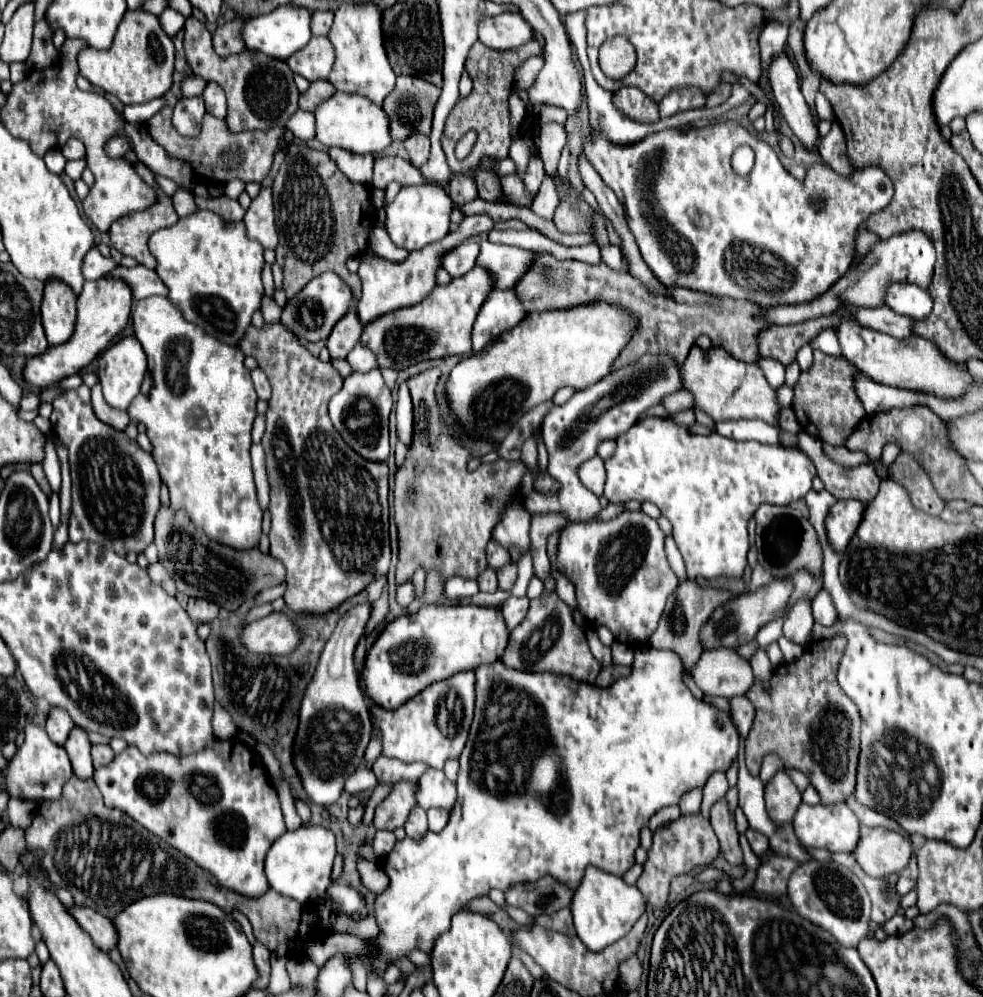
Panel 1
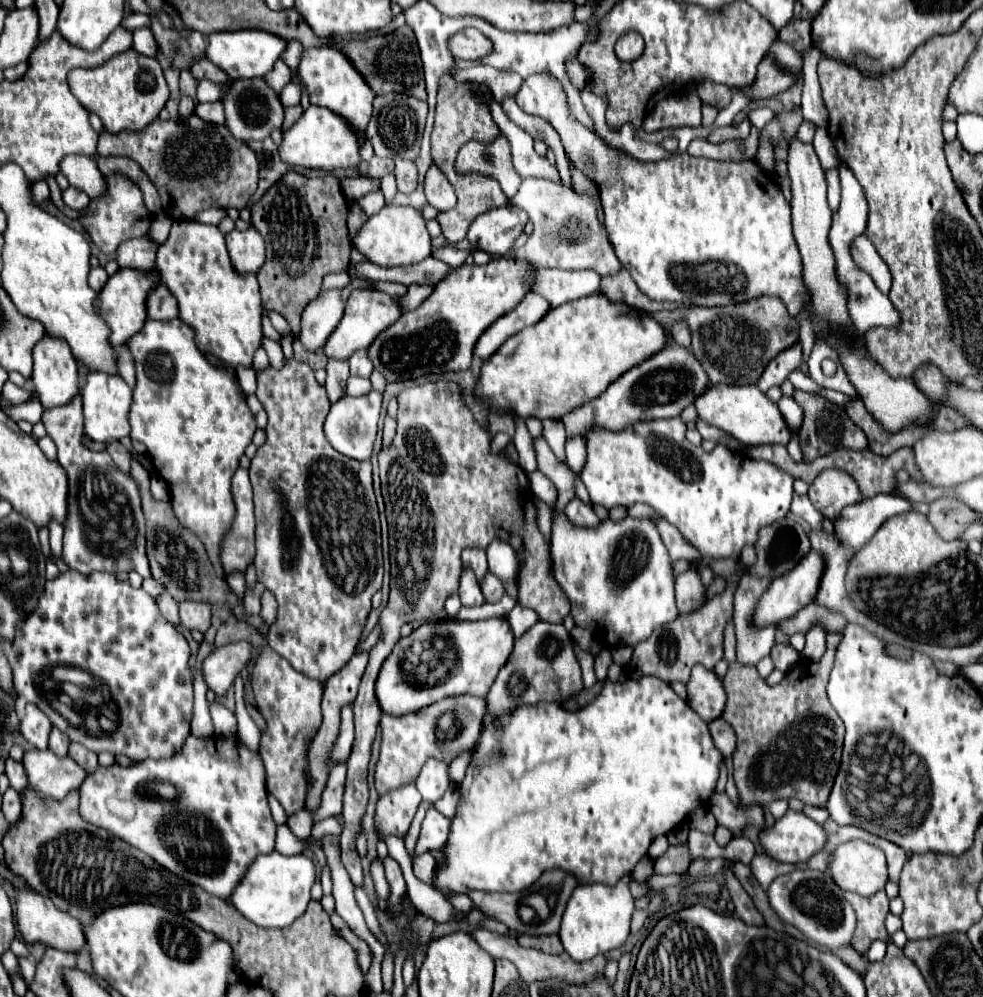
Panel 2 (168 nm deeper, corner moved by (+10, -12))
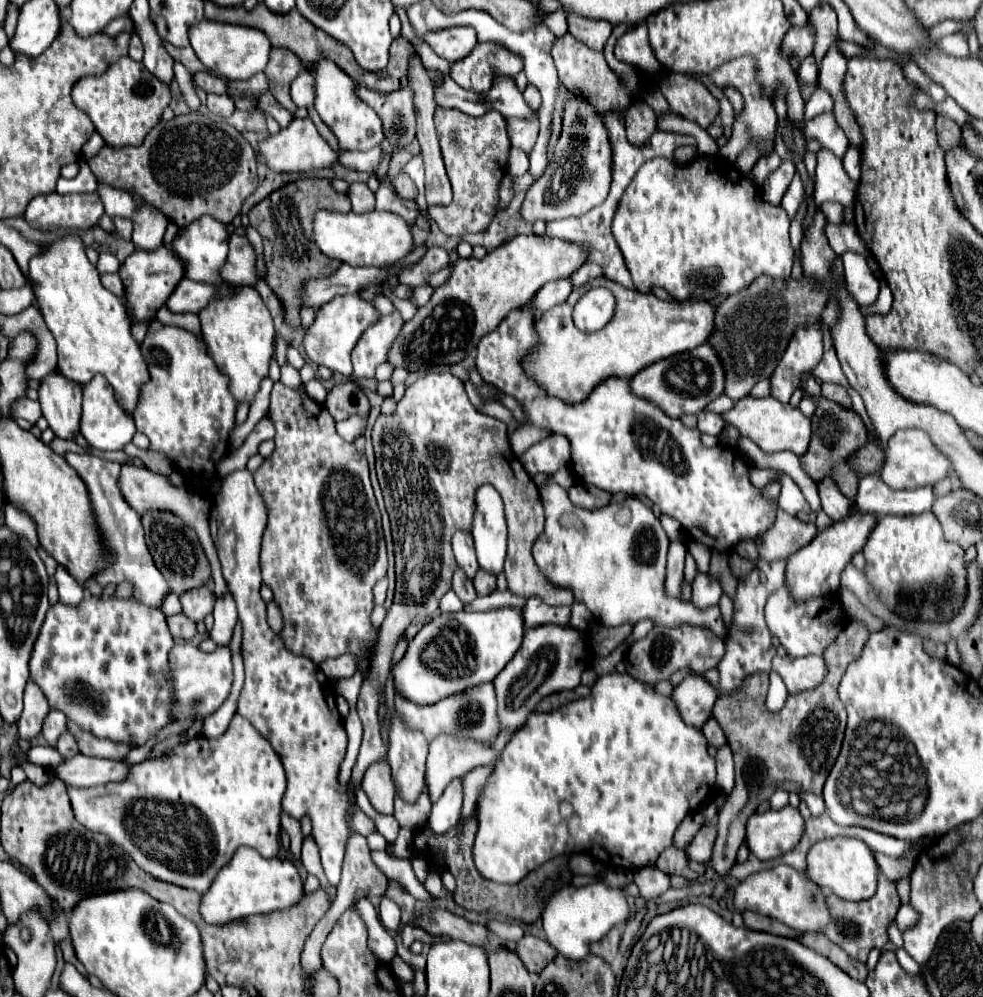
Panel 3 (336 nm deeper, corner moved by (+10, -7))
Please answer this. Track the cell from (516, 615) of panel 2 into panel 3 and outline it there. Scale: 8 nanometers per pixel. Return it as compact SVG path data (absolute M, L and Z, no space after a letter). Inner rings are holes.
M530 597L522 609L524 627L536 627L544 623L556 623L556 625L568 625L570 621L570 607L550 607L540 597Z

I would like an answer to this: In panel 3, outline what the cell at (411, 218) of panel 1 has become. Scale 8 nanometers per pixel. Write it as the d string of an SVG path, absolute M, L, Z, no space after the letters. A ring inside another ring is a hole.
M318 211L314 217L314 241L320 251L332 259L340 259L350 265L394 265L414 251L412 229L404 217L390 211L370 213L334 213Z

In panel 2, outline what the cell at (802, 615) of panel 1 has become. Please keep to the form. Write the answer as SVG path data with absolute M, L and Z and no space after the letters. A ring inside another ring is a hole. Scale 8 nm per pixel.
M776 644L772 648L772 660L780 672L788 672L796 662L800 654L790 644Z

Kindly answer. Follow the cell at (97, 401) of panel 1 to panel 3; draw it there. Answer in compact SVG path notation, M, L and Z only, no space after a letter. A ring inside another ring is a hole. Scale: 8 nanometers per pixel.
M122 465L122 473L120 473L120 491L124 493L124 499L142 515L144 511L148 509L168 509L172 513L176 513L178 517L182 517L200 537L202 545L204 545L204 551L210 559L210 565L212 565L212 579L214 579L214 593L216 597L220 597L222 593L226 593L226 581L220 573L220 563L218 563L218 555L216 555L216 549L212 545L212 539L210 539L210 531L208 531L208 509L212 505L210 497L204 495L202 491L194 489L194 487L174 487L168 483L166 477L162 475L156 475L148 469L138 469L138 467L130 467L130 465Z

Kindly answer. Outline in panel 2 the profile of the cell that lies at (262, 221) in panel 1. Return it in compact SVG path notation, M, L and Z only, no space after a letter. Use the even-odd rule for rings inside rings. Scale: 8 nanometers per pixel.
M254 228L226 234L226 248L232 258L232 268L238 274L258 274L264 264L264 240Z

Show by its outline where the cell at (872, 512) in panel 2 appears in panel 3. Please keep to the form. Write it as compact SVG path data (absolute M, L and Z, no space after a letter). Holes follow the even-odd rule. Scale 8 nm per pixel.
M866 475L860 479L854 511L872 515L918 515L930 511L932 503L934 495L930 487L916 491L894 491L880 481L878 475Z

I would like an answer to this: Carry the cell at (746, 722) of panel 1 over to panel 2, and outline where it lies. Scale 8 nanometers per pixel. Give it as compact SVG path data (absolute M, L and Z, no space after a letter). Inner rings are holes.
M716 718L708 724L708 728L710 728L716 748L722 752L724 758L730 758L736 748L736 736L734 736L734 730L730 728L730 724L724 722L724 718Z

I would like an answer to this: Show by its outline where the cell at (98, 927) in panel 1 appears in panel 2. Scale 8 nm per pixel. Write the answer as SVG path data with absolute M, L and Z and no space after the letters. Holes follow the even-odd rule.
M28 888L16 890L16 926L28 944L42 942L46 946L52 946L64 952L76 952L86 944L82 926L80 922L76 922L76 918L72 918L70 914L64 914L62 910L56 910L56 906L52 906L52 900Z

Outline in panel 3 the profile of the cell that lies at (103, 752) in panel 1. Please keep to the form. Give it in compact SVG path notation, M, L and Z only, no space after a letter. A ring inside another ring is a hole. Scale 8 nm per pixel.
M70 731L64 733L64 737L60 737L60 741L56 743L56 751L62 757L72 757L72 755L78 753L78 741L74 739L74 735Z

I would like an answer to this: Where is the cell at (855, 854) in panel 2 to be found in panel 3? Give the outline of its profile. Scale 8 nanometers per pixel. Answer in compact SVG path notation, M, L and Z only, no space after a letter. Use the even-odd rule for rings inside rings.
M834 837L818 841L808 851L808 877L816 881L822 889L830 889L842 899L848 901L862 901L876 893L876 879L878 879L878 863L870 847L854 837Z

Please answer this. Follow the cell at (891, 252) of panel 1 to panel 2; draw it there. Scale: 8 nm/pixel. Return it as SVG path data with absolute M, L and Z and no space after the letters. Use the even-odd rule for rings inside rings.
M858 236L852 240L850 244L850 254L854 258L854 262L872 276L872 280L876 282L876 286L888 294L890 290L890 284L892 284L892 276L890 276L890 270L886 266L886 262L878 256L876 248L872 246L872 242L864 236Z

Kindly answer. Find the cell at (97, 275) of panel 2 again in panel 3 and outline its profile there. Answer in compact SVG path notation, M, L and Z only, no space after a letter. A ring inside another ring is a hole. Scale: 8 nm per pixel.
M104 273L104 275L100 275L100 279L102 279L102 285L104 285L108 291L112 291L112 293L118 295L118 297L122 297L124 287L122 287L122 281L120 281L118 273Z

